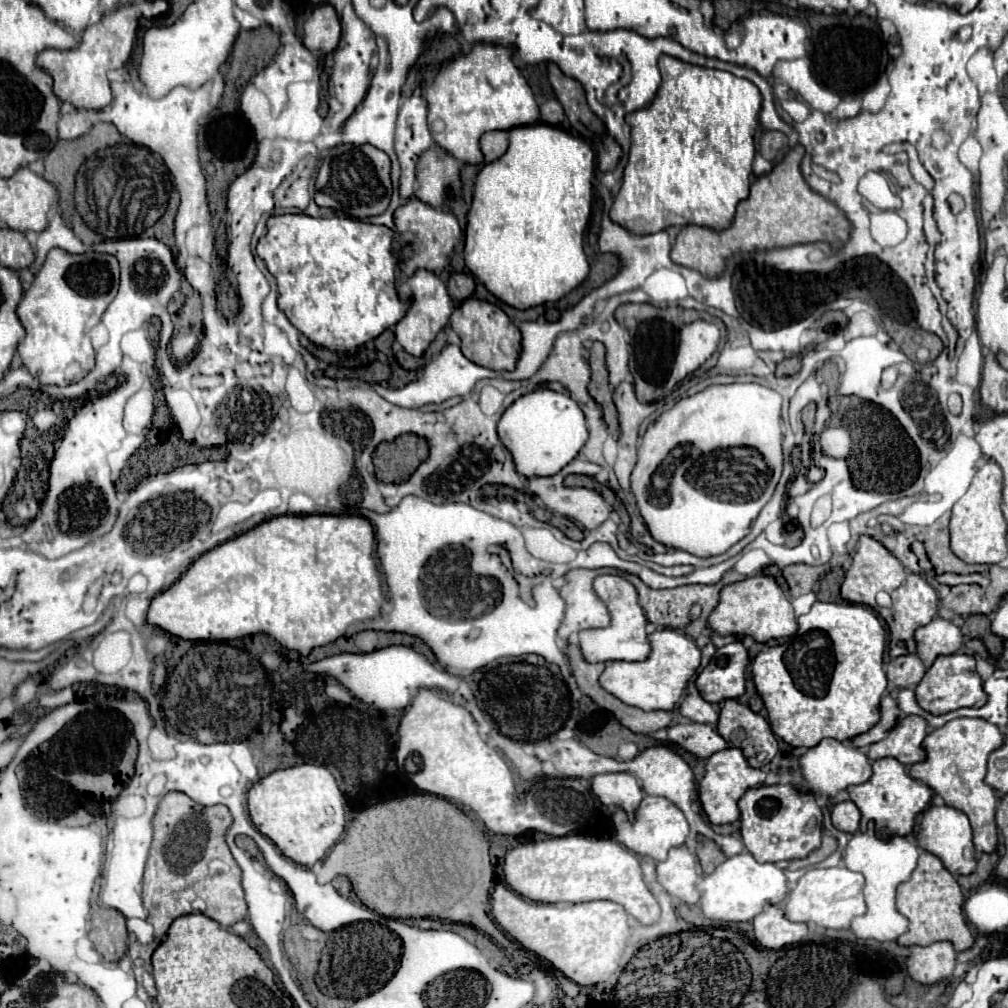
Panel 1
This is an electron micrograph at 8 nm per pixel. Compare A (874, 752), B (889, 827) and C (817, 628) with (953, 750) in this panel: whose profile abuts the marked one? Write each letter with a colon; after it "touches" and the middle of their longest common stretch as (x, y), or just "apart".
A: touches (924, 751)
B: touches (920, 781)
C: apart

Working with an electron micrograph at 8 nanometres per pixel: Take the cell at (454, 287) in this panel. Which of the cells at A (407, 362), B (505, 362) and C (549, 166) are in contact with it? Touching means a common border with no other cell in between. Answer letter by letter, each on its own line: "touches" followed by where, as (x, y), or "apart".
A: apart
B: touches (463, 301)
C: touches (473, 276)

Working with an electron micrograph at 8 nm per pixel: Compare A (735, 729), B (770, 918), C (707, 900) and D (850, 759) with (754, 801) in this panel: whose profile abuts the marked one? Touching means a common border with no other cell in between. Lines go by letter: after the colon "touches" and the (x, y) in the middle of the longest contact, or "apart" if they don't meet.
A: apart
B: apart
C: touches (756, 858)
D: touches (811, 792)

